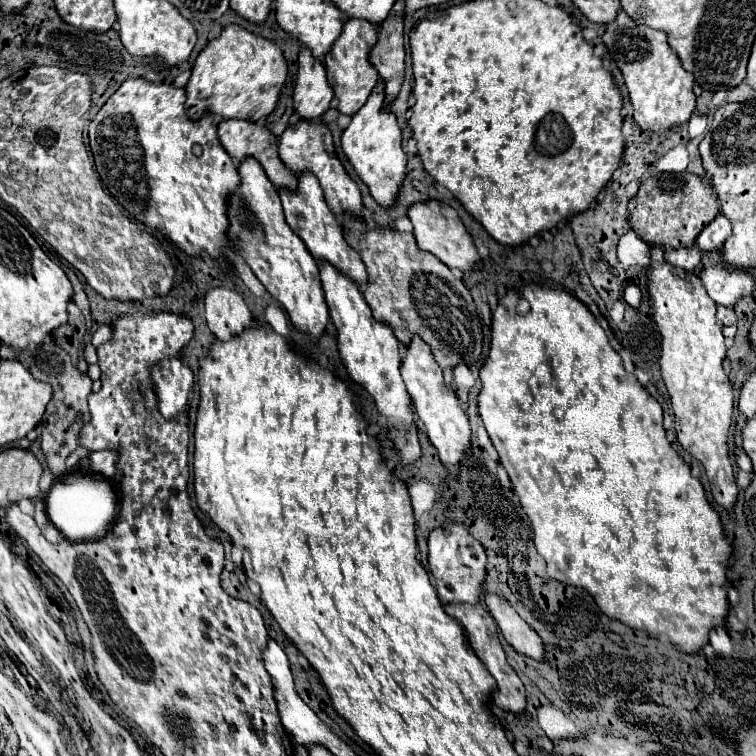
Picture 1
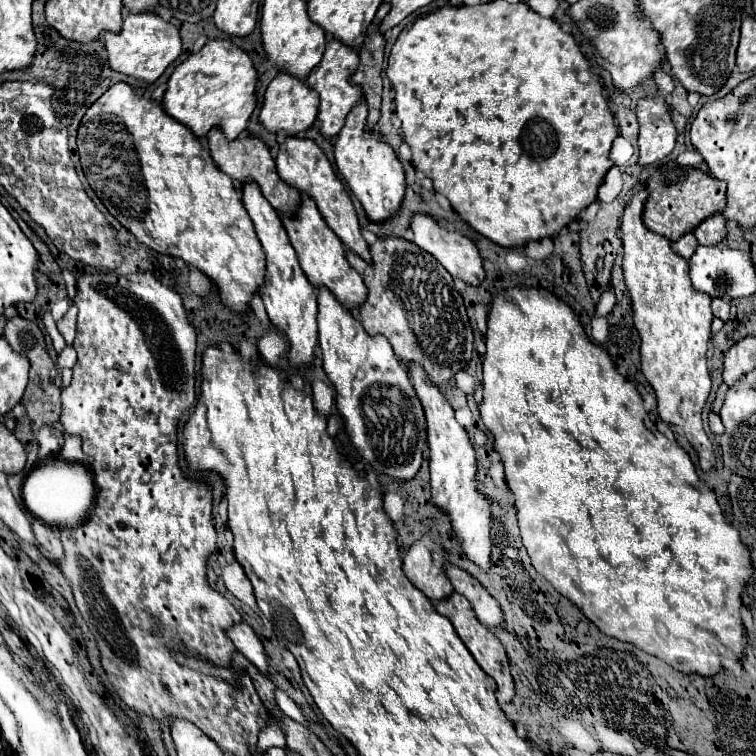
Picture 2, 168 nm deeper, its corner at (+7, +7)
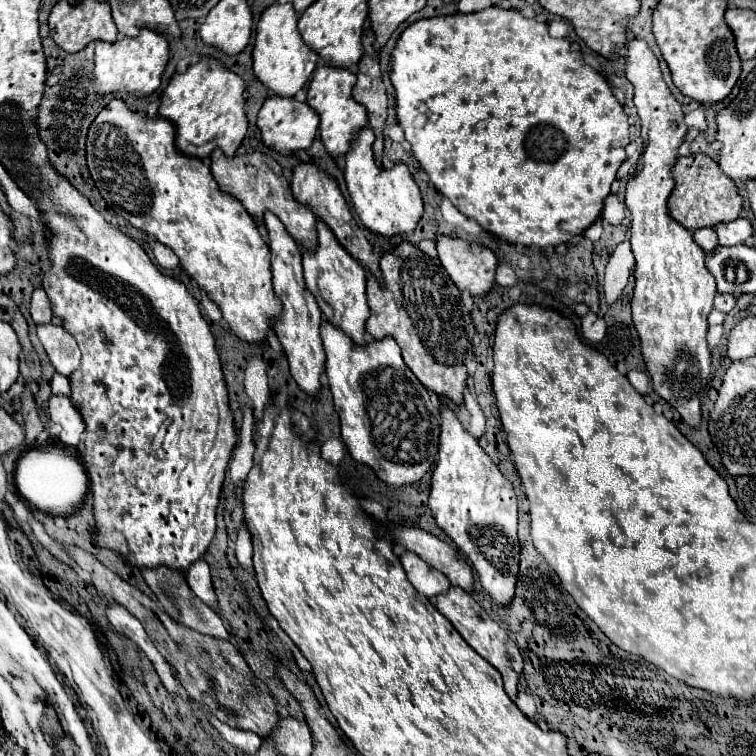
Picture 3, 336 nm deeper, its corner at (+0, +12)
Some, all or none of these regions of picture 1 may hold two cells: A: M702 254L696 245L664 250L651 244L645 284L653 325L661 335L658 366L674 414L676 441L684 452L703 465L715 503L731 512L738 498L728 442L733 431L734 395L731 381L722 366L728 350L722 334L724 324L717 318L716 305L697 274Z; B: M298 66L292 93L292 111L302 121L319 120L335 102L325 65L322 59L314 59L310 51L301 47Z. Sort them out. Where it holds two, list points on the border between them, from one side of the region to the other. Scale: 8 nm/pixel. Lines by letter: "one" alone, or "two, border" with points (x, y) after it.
A: two, border (665, 250), (664, 257), (668, 261), (686, 271), (696, 272)
B: one

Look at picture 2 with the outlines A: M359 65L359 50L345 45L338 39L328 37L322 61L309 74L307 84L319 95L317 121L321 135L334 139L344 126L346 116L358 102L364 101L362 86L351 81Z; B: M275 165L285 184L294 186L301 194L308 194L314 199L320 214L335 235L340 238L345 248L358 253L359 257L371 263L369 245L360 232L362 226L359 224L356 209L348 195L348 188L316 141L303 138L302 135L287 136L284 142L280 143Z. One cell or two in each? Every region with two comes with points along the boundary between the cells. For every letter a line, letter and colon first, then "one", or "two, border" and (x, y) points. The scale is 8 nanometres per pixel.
A: one
B: one

